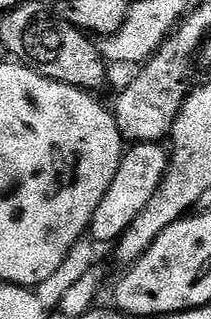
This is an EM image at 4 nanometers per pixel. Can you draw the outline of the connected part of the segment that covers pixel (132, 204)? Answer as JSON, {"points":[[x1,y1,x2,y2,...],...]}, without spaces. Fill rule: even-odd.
{"points":[[131,144,122,154,122,162,116,171,116,179,112,179,112,187,104,191,104,199,100,199,100,207,96,207,92,215,88,230,89,236,98,243,101,241,117,242,118,238,124,235,124,231,132,227,132,219,136,219,136,215,140,215,140,211,148,207,152,195,156,195,166,174,167,164,168,153,161,144]]}

